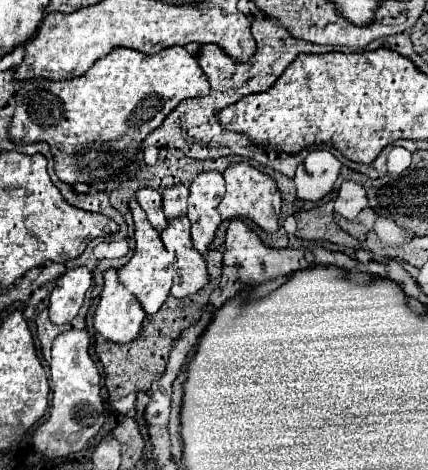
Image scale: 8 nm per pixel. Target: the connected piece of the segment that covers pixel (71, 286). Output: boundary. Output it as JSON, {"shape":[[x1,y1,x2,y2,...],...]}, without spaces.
{"shape":[[86,266,72,268,58,278,56,288,50,296,50,320,54,324,66,324,76,318,78,310,84,304,84,294,92,284,92,274]]}

